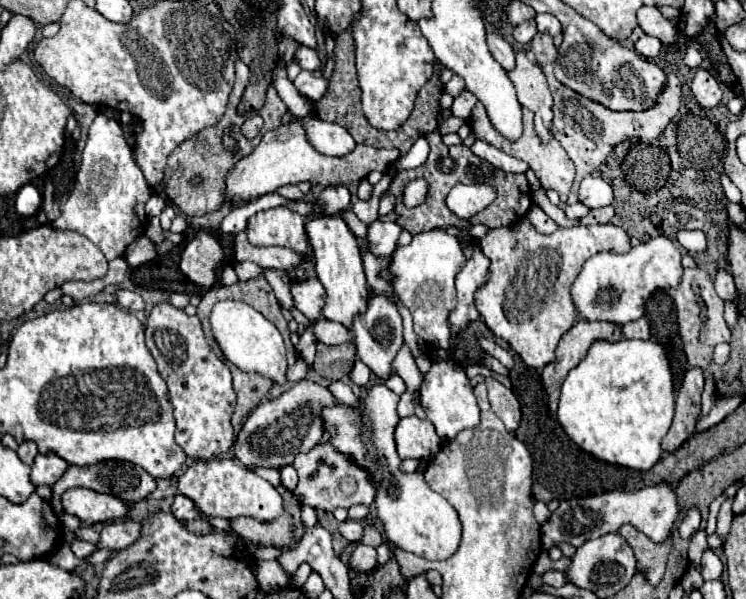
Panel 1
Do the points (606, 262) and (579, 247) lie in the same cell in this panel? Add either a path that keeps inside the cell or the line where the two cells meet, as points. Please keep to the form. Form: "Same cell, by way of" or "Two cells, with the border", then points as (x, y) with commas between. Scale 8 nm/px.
Two cells, with the border (578, 320), (577, 310), (571, 299), (570, 290), (577, 275), (581, 272), (585, 261), (595, 255), (595, 253), (605, 251), (627, 253), (632, 247)

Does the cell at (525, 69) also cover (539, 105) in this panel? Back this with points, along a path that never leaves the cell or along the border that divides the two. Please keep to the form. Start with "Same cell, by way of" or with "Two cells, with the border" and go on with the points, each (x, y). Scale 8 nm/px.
Same cell, by way of (531, 94)

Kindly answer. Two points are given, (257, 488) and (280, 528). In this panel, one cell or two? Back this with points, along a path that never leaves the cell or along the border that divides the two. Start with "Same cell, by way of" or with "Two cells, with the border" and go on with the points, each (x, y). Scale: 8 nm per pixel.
Two cells, with the border (230, 521), (239, 517), (248, 517), (260, 522), (278, 519), (283, 514), (284, 501), (276, 488)

